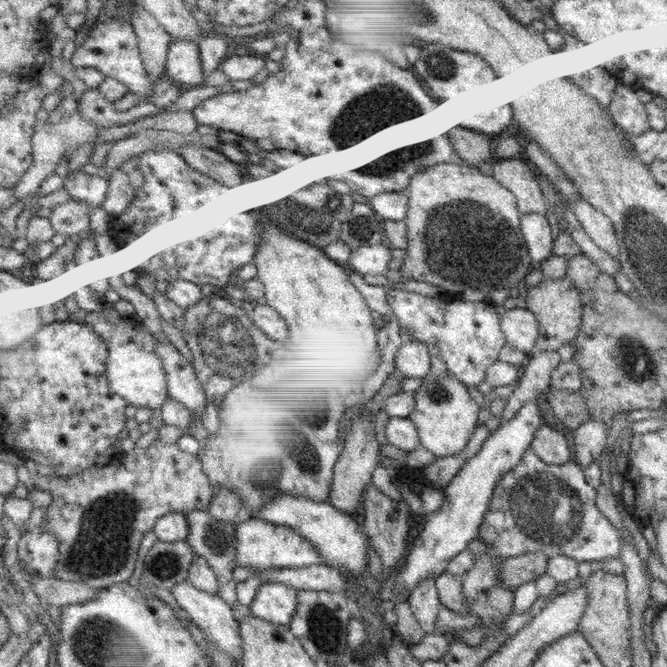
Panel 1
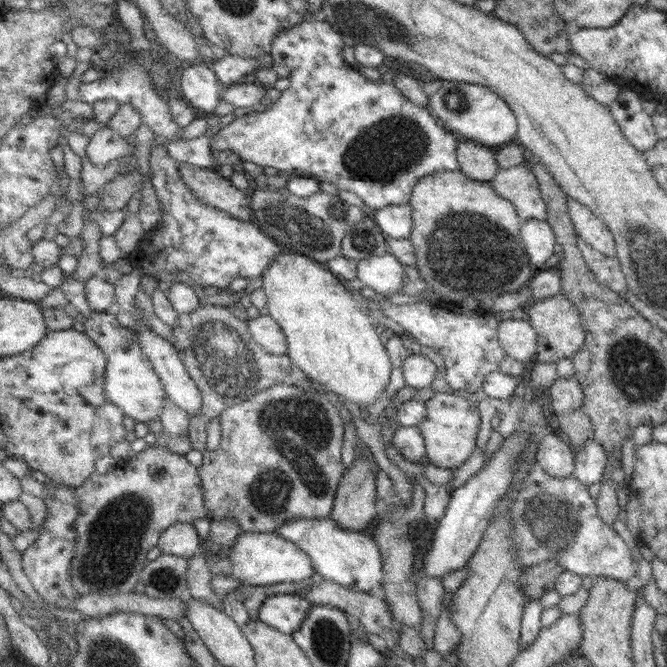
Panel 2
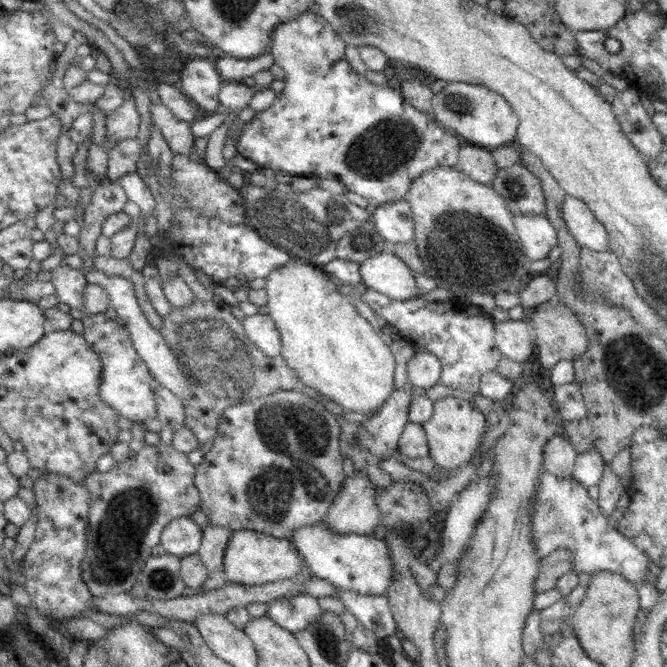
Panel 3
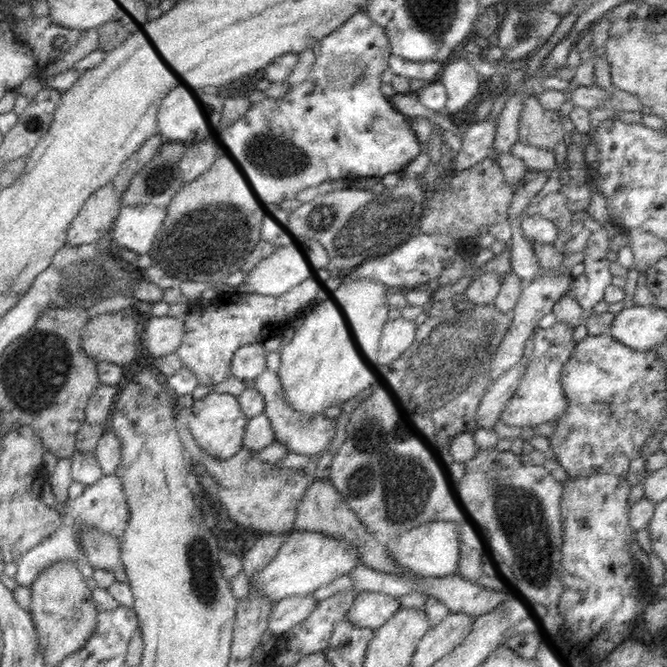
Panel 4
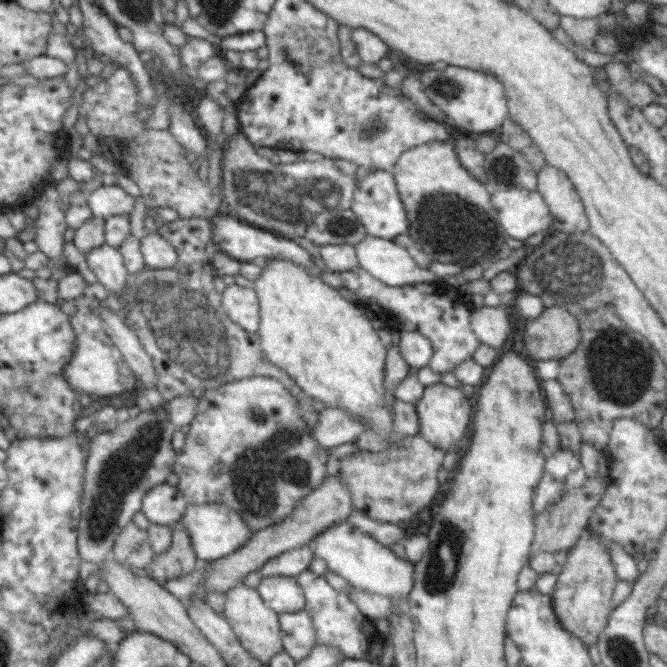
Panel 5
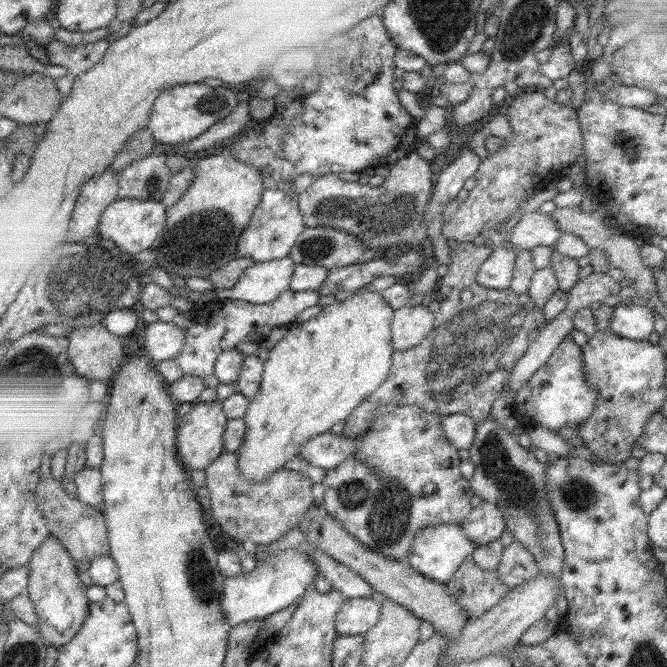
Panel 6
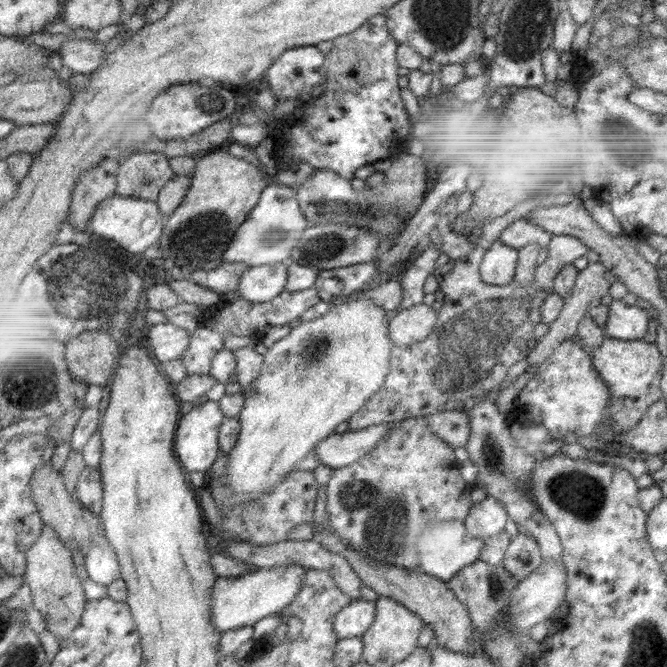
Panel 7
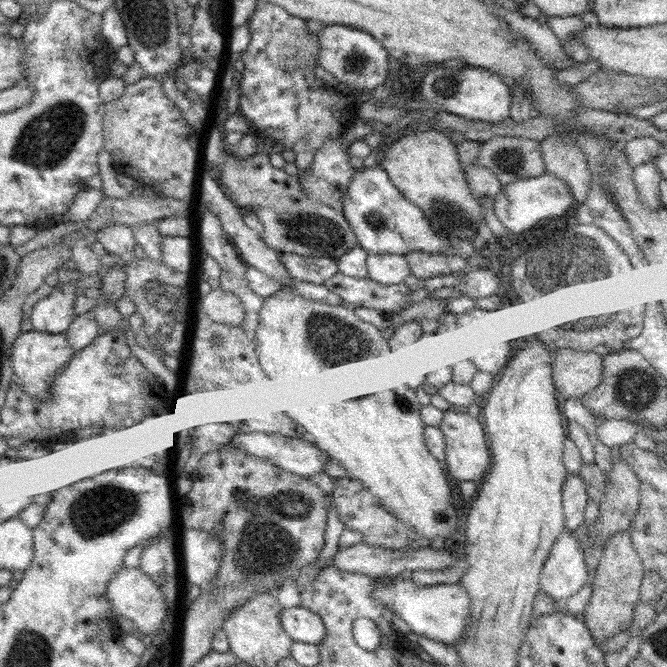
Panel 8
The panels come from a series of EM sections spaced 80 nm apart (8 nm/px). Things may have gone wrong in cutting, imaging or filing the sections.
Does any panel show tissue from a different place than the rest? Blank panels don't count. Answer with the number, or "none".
none

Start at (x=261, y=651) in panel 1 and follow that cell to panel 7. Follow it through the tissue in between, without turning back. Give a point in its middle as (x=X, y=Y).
(x=390, y=638)

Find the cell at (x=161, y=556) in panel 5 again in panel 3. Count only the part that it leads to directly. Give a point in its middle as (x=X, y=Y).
(x=217, y=540)

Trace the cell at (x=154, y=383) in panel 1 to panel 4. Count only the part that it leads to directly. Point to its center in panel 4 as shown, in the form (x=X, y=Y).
(x=536, y=401)

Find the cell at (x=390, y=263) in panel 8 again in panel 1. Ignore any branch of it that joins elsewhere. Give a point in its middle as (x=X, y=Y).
(x=367, y=260)

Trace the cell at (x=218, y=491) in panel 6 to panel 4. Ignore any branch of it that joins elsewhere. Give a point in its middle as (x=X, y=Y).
(x=254, y=494)

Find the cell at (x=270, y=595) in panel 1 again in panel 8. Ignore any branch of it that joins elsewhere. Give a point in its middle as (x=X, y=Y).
(x=304, y=626)

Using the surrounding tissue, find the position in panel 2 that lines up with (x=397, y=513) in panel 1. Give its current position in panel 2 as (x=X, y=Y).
(x=400, y=526)

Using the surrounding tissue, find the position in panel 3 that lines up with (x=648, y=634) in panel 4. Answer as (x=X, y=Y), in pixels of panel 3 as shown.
(x=7, y=627)

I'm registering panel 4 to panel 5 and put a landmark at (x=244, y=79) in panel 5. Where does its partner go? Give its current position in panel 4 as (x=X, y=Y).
(x=408, y=104)

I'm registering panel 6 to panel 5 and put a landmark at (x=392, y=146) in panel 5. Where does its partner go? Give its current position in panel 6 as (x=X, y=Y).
(x=263, y=164)

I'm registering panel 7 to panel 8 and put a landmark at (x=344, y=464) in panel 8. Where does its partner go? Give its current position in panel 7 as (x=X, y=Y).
(x=312, y=454)

